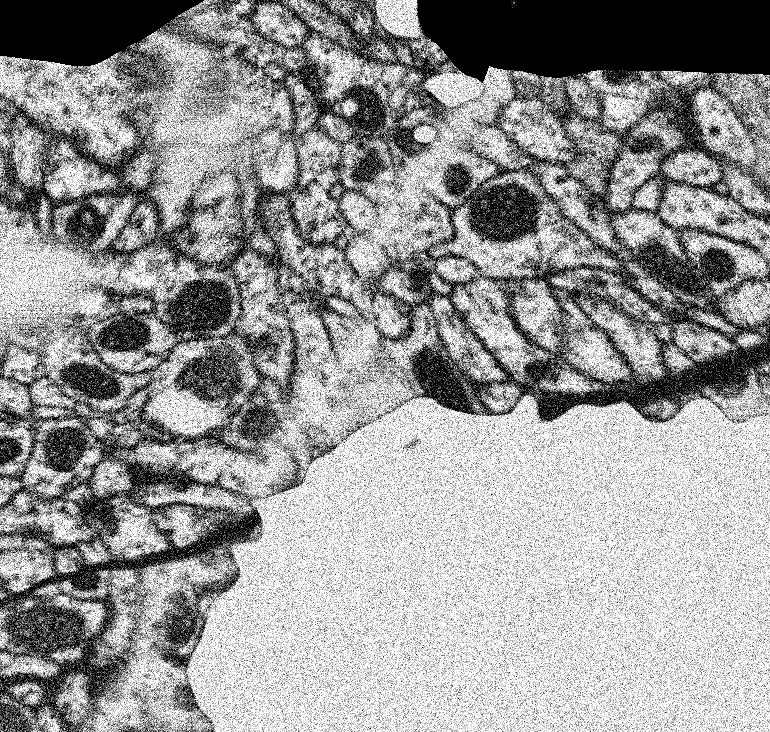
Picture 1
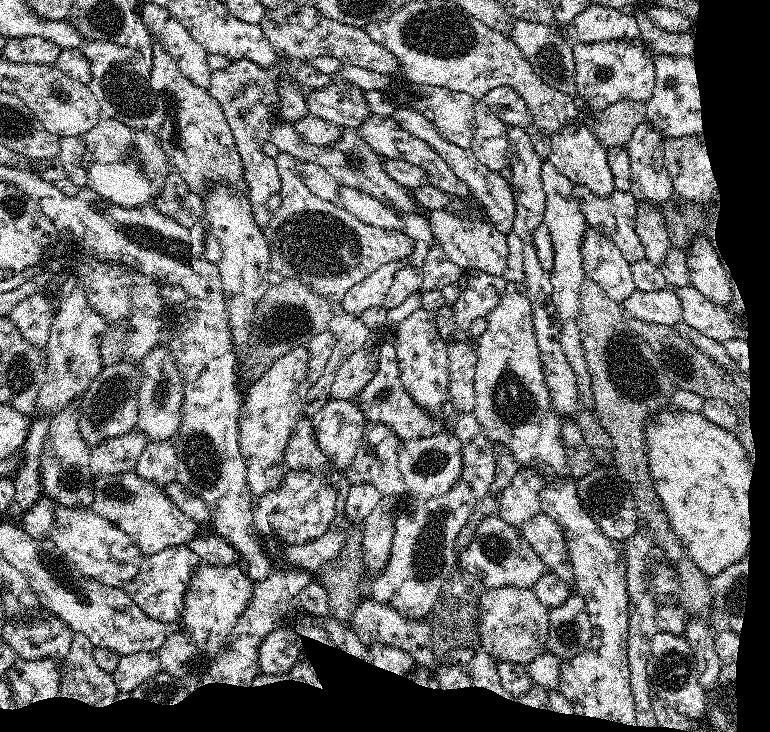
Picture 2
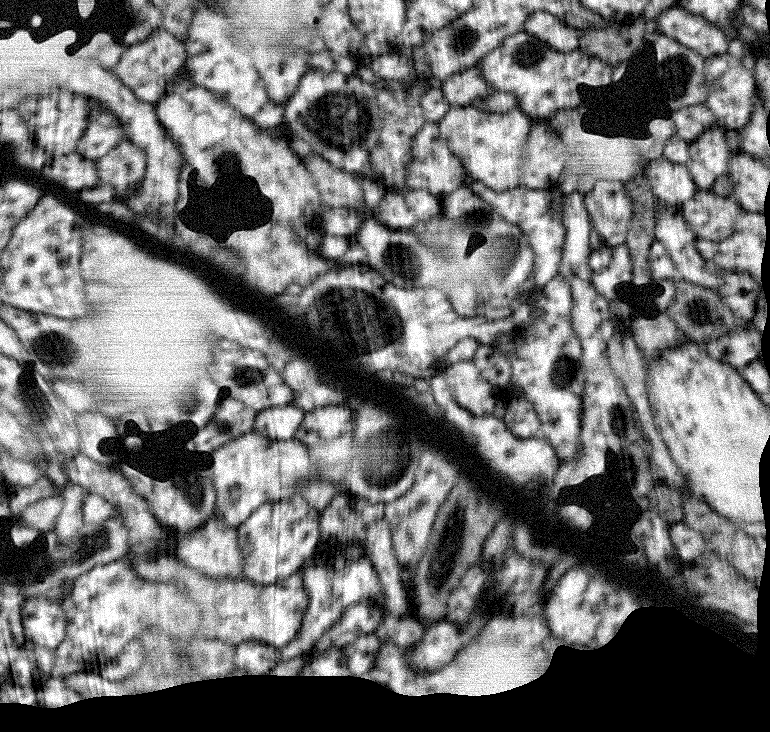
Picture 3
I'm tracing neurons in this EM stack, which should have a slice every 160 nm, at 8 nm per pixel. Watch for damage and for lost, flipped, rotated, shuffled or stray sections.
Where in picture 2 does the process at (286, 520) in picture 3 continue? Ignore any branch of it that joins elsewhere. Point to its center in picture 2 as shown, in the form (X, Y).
(159, 589)

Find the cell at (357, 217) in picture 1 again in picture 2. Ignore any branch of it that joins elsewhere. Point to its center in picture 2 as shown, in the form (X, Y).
(245, 8)

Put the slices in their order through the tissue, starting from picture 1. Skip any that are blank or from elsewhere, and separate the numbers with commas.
1, 2, 3

